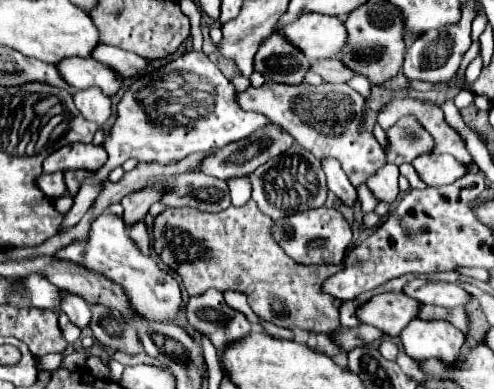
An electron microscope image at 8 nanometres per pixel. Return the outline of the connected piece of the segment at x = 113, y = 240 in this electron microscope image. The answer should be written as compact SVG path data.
M109 212L101 214L91 224L87 240L75 240L69 246L65 246L63 250L59 250L55 256L63 258L63 260L71 260L71 262L81 262L87 268L93 268L93 270L105 274L109 280L121 284L129 296L131 308L149 320L173 322L173 318L179 314L179 310L183 306L177 280L171 278L167 272L163 272L161 266L153 258L143 256L139 252L139 248L129 238L129 230L125 228L121 216L109 214Z

